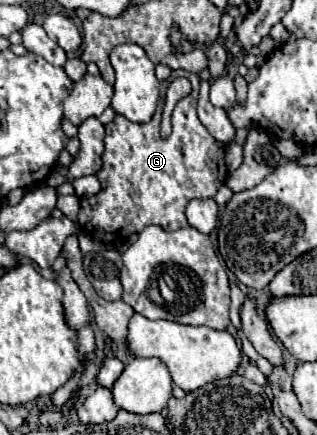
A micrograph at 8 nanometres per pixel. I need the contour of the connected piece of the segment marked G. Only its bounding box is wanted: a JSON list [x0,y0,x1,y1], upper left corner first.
[78,70,228,242]

